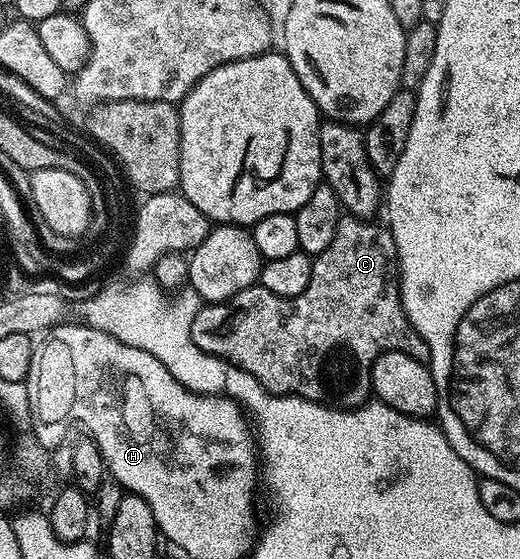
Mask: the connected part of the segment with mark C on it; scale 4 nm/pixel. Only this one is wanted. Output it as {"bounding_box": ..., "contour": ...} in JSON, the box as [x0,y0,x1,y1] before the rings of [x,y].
{"bounding_box":[192,213,430,407],"contour":[[[344,213],[341,214],[338,221],[338,233],[334,237],[334,241],[330,241],[330,249],[326,249],[321,255],[313,258],[310,285],[306,285],[306,289],[302,289],[302,293],[298,293],[298,297],[293,299],[278,297],[274,293],[270,293],[270,289],[259,285],[242,289],[242,293],[230,297],[224,303],[210,303],[201,306],[194,317],[192,340],[198,349],[202,349],[211,355],[217,355],[220,359],[226,360],[227,363],[233,363],[234,366],[240,367],[246,373],[253,375],[267,391],[273,391],[276,395],[300,395],[302,398],[315,403],[328,403],[331,400],[337,407],[356,407],[369,398],[372,366],[376,358],[384,351],[401,351],[423,363],[428,363],[430,360],[430,349],[426,345],[426,341],[415,331],[412,322],[409,321],[404,312],[402,297],[400,296],[399,277],[400,258],[398,257],[398,249],[392,232],[388,230],[387,226],[380,224],[379,227],[376,221],[357,219],[354,215]]]}

